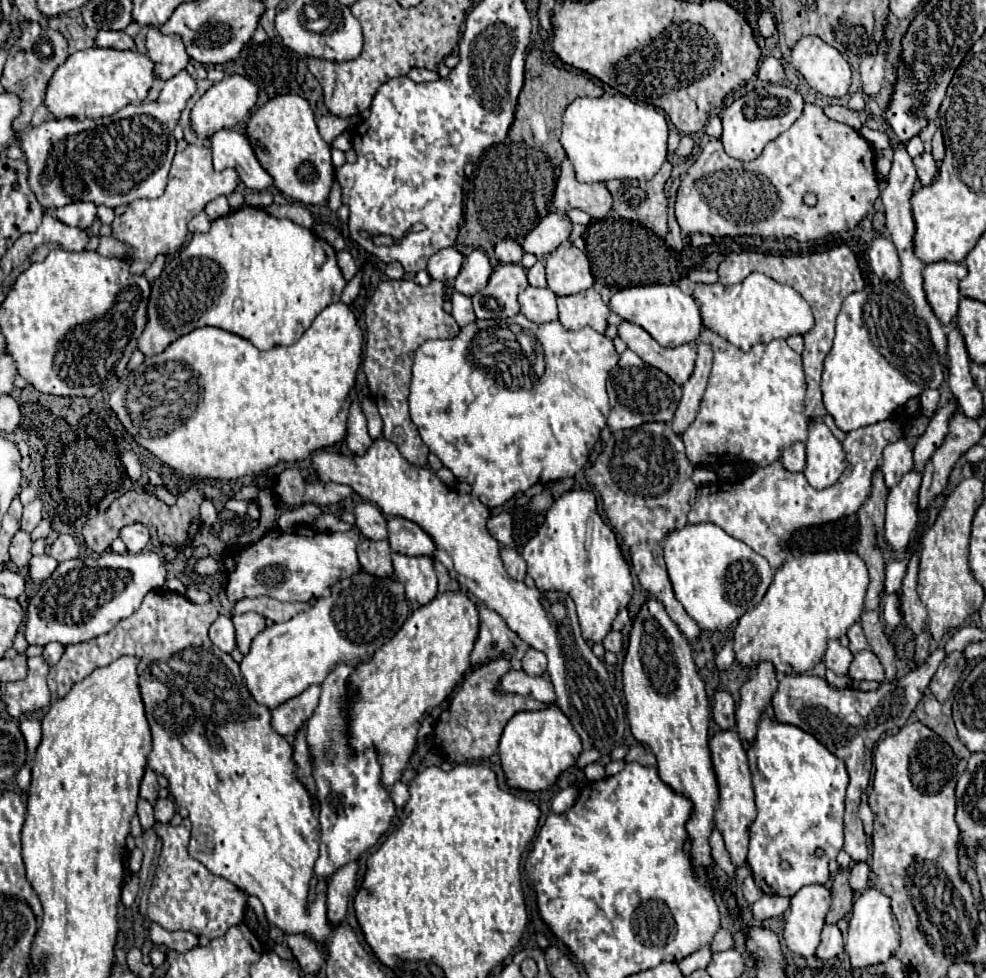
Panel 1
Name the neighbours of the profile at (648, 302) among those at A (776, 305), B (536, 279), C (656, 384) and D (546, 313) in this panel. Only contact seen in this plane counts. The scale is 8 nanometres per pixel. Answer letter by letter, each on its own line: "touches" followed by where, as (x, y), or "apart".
A: touches (699, 311)
B: apart
C: apart
D: apart

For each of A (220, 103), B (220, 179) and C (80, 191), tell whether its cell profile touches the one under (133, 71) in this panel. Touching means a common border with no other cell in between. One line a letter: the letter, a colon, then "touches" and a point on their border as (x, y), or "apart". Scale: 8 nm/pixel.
A: apart
B: apart
C: touches (99, 116)

